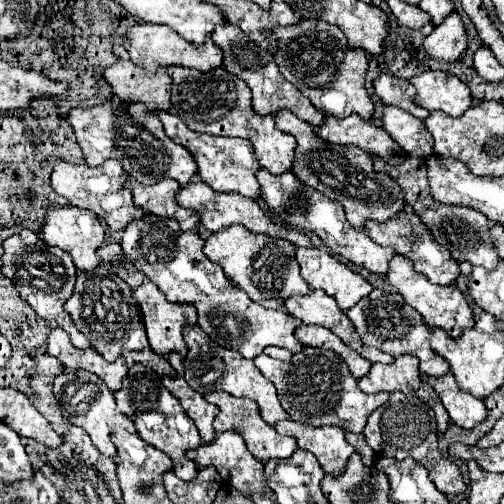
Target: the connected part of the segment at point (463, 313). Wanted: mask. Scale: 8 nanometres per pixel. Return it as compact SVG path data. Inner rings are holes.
M394 256L390 260L390 272L386 274L386 280L394 288L398 288L398 292L404 296L404 300L412 308L416 308L422 314L424 322L430 328L442 328L444 332L448 332L448 336L454 338L454 336L460 336L464 332L464 328L472 328L474 322L476 322L472 308L468 306L464 294L456 286L438 286L438 284L432 284L424 274L414 272L412 270L412 262L406 260L404 256Z

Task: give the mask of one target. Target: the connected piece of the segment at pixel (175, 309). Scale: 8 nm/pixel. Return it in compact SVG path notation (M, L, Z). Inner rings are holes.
M148 278L144 280L144 284L140 288L134 290L134 298L138 300L140 310L142 310L142 320L144 320L146 332L148 332L150 348L156 354L162 354L162 356L178 352L184 358L188 348L186 348L186 342L182 338L182 330L184 330L186 324L196 324L196 308L192 304L172 304L172 302L168 302L164 298L164 294L156 288L156 284L150 282Z

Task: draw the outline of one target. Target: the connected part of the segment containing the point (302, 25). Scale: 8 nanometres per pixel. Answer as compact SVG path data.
M302 20L294 26L276 28L278 52L274 60L288 82L292 82L322 114L348 116L358 114L370 120L374 114L374 102L366 92L368 54L360 48L352 48L340 28L324 20Z

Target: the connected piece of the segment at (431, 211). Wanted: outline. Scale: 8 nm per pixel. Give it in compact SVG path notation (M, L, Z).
M372 156L372 160L374 160L376 172L386 172L400 184L400 188L406 194L406 204L412 206L412 210L422 218L426 228L430 228L436 242L440 246L448 248L448 252L452 254L454 260L470 262L472 266L496 268L496 264L500 262L500 256L498 256L496 248L492 246L492 236L488 236L488 228L492 228L492 222L484 214L480 214L478 210L436 202L432 198L432 194L430 194L430 186L428 186L428 178L426 178L426 162L424 160L420 160L420 164L418 164L418 158L406 158L398 166L390 166L390 164L386 164L384 160L380 160L376 156Z

